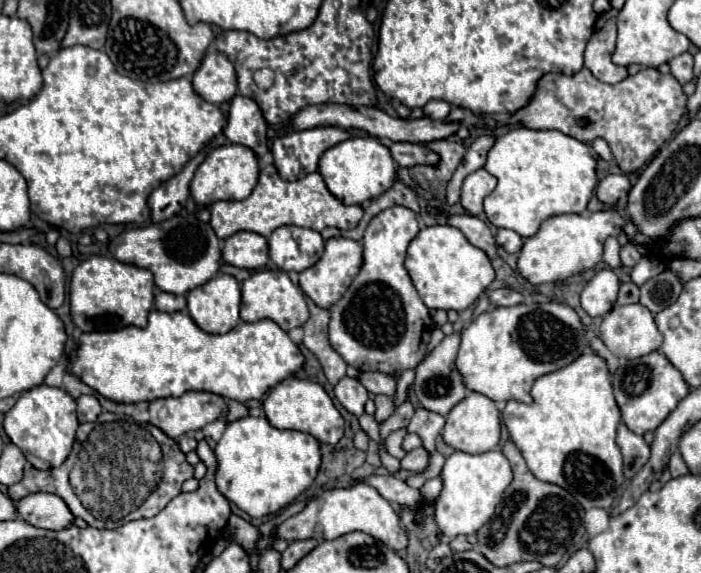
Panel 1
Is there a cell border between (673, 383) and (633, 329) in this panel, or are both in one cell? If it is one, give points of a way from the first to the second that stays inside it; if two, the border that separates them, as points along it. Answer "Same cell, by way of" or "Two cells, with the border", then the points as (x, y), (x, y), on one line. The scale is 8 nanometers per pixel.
Two cells, with the border (621, 361), (638, 359), (639, 357), (643, 357), (643, 355), (648, 355), (653, 351), (659, 350)

